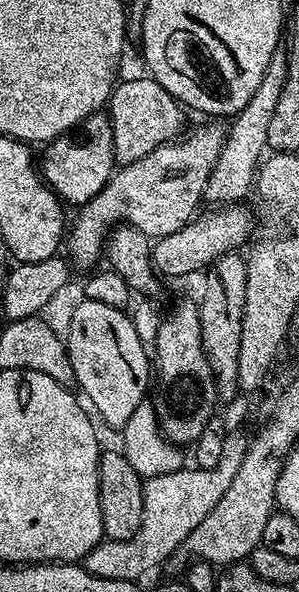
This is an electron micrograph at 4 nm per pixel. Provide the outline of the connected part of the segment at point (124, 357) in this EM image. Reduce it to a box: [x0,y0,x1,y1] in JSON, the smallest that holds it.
[65,299,153,426]

